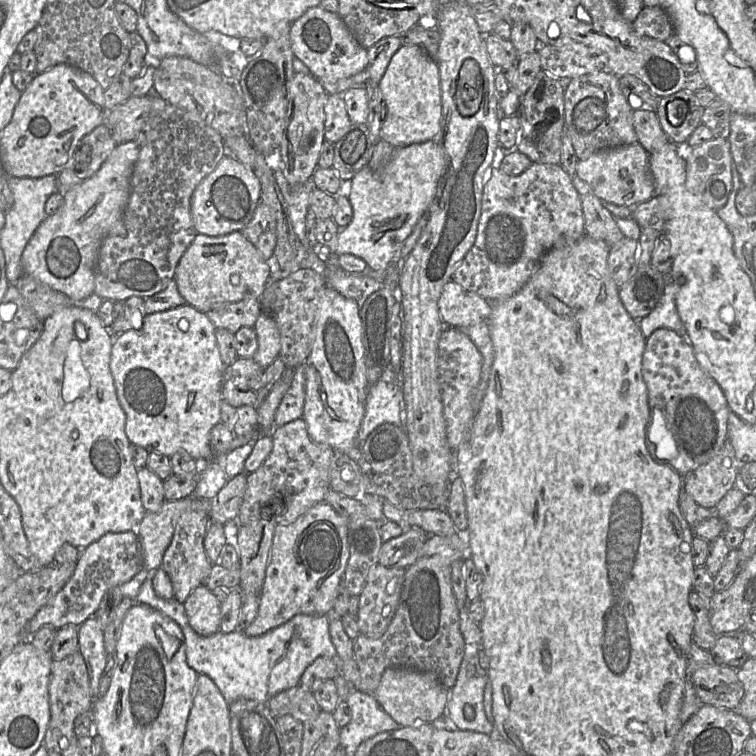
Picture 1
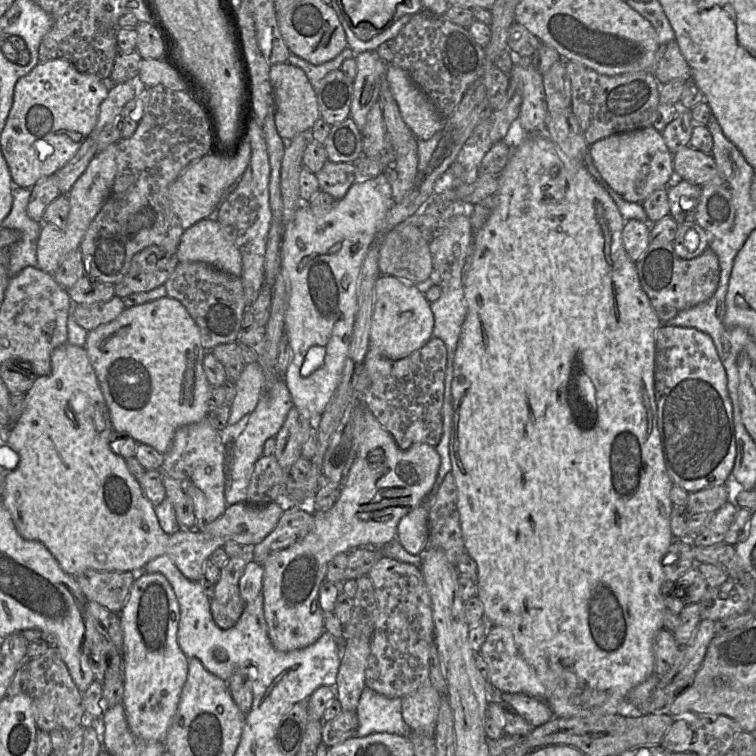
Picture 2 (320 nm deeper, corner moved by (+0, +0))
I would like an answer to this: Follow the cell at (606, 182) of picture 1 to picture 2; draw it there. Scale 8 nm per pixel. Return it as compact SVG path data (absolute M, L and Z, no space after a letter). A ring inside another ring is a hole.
M653 126L618 133L589 146L592 161L601 177L621 198L642 203L657 189L667 188L673 170L673 153Z

